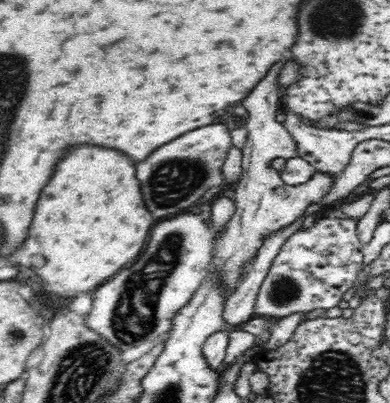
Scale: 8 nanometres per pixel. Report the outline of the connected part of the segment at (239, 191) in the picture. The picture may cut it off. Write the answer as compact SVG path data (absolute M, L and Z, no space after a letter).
M284 61L272 65L271 71L258 83L252 93L242 103L240 111L247 118L244 127L247 129L246 145L242 147L242 175L232 187L236 211L230 219L224 233L214 239L214 259L212 265L222 270L222 280L227 285L228 295L240 283L240 267L245 259L258 251L264 242L264 235L271 231L291 225L304 216L306 209L312 205L325 204L325 197L333 190L337 177L326 171L315 171L310 179L296 185L286 184L280 177L280 171L272 166L272 161L282 157L291 158L297 155L296 142L283 123L276 120L282 112L282 92L278 85L278 75Z

